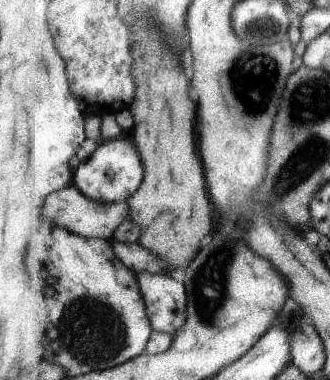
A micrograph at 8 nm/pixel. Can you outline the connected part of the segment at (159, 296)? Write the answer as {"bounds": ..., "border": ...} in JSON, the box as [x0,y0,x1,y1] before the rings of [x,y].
{"bounds":[136,272,189,336],"border":[[[169,272],[136,274],[153,330],[175,336],[187,321],[189,293],[186,285],[174,280]]]}

